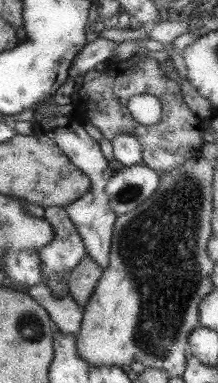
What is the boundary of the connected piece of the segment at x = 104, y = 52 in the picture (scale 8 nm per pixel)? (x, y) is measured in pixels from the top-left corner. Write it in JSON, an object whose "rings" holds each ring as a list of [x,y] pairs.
{"rings":[[[97,37],[91,42],[85,43],[79,49],[77,55],[72,58],[71,64],[67,69],[67,77],[76,79],[80,73],[87,74],[93,71],[97,63],[102,63],[110,58],[112,50],[117,43],[108,39]]]}

